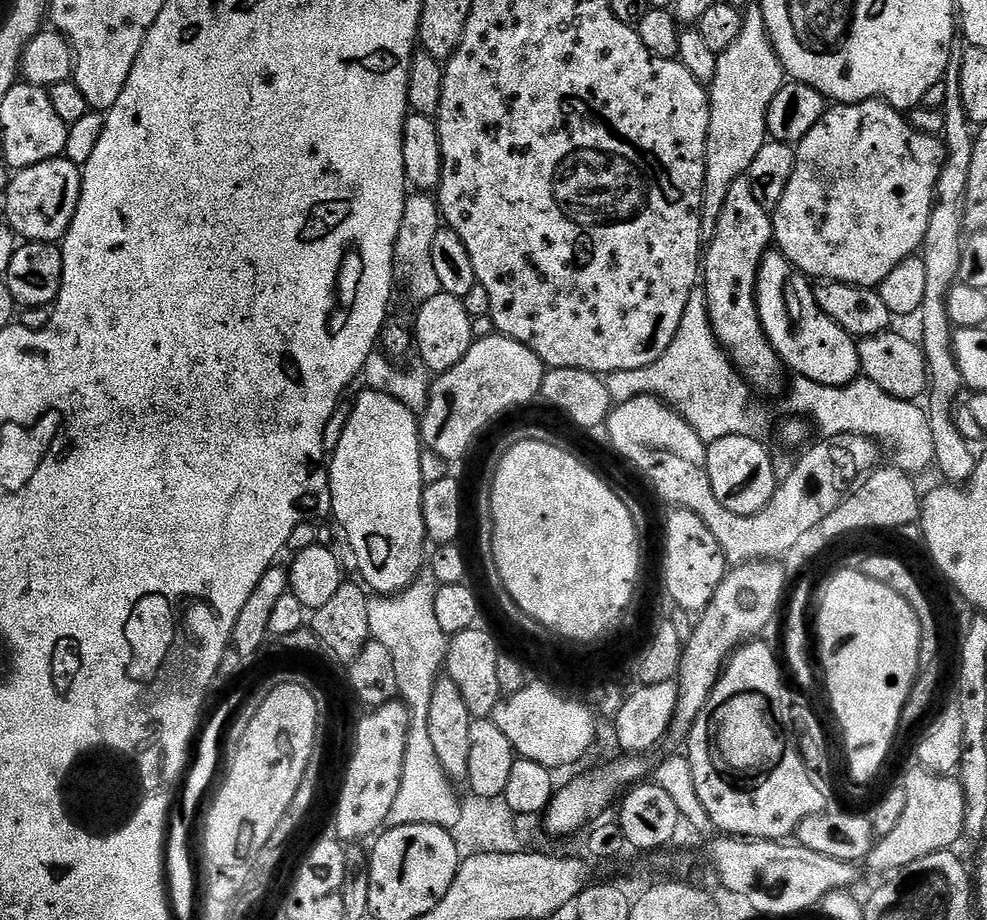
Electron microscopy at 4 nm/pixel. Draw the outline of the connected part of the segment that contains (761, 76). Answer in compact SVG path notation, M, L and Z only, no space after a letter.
M759 6L743 9L744 21L738 38L730 42L725 52L718 55L718 70L710 85L710 126L706 142L706 178L702 190L702 234L705 241L714 238L722 206L726 206L726 194L738 178L748 175L758 150L767 144L768 111L774 94L786 82L786 73L774 46L768 37L766 24Z

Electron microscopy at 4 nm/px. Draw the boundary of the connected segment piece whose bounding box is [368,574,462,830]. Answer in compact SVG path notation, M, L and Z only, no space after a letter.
M421 574L403 592L368 601L370 638L384 645L390 652L396 675L397 695L408 710L402 786L394 798L393 809L386 816L384 825L387 829L404 825L436 824L451 830L459 823L462 813L462 803L452 791L452 781L442 770L429 730L430 696L447 659L448 637L439 625L438 617L434 615L437 587L435 577Z

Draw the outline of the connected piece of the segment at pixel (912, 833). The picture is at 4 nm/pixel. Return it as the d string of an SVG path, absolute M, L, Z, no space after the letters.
M913 766L904 776L902 787L906 794L906 810L898 818L898 826L890 834L875 841L866 859L872 872L895 874L901 868L935 852L955 849L955 844L964 836L966 800L959 780L952 774L931 772L928 768Z

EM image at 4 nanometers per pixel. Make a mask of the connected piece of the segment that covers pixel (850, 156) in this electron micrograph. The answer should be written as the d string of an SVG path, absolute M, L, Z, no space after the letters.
M863 100L861 104L836 104L829 107L824 113L824 117L818 122L818 126L814 126L814 130L810 130L810 134L806 134L806 138L802 138L800 144L795 145L796 161L794 162L794 174L790 174L790 186L786 186L786 194L782 194L782 202L778 202L776 211L771 213L772 218L772 235L774 237L775 247L788 261L796 267L802 275L811 278L816 282L835 282L838 284L857 284L860 288L879 289L880 284L886 278L886 274L890 274L890 270L894 270L894 266L898 266L902 262L906 262L906 258L917 255L923 246L923 239L926 238L927 223L930 222L930 212L932 204L932 195L935 193L935 186L938 182L939 172L944 166L945 145L941 143L935 136L927 136L922 134L909 122L907 115L903 111L892 108L889 104L885 104L882 100Z

